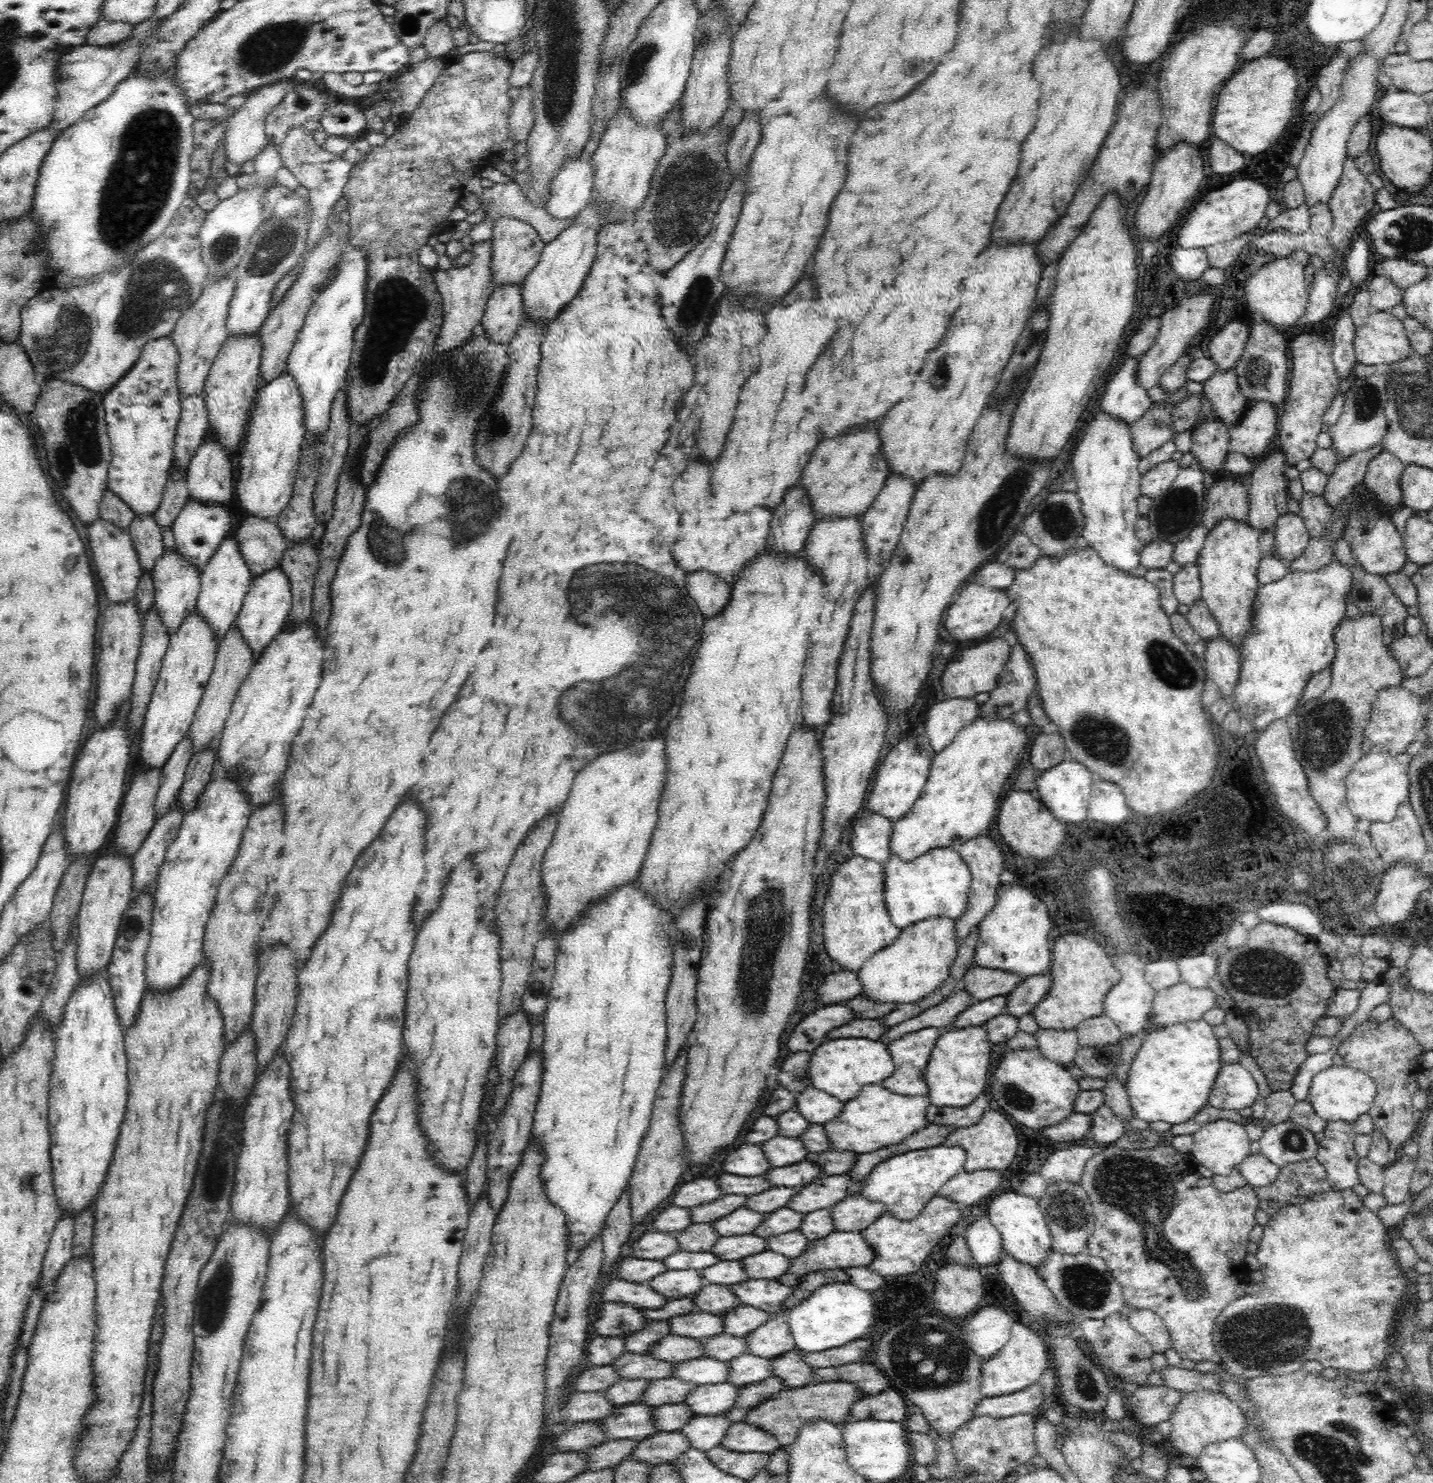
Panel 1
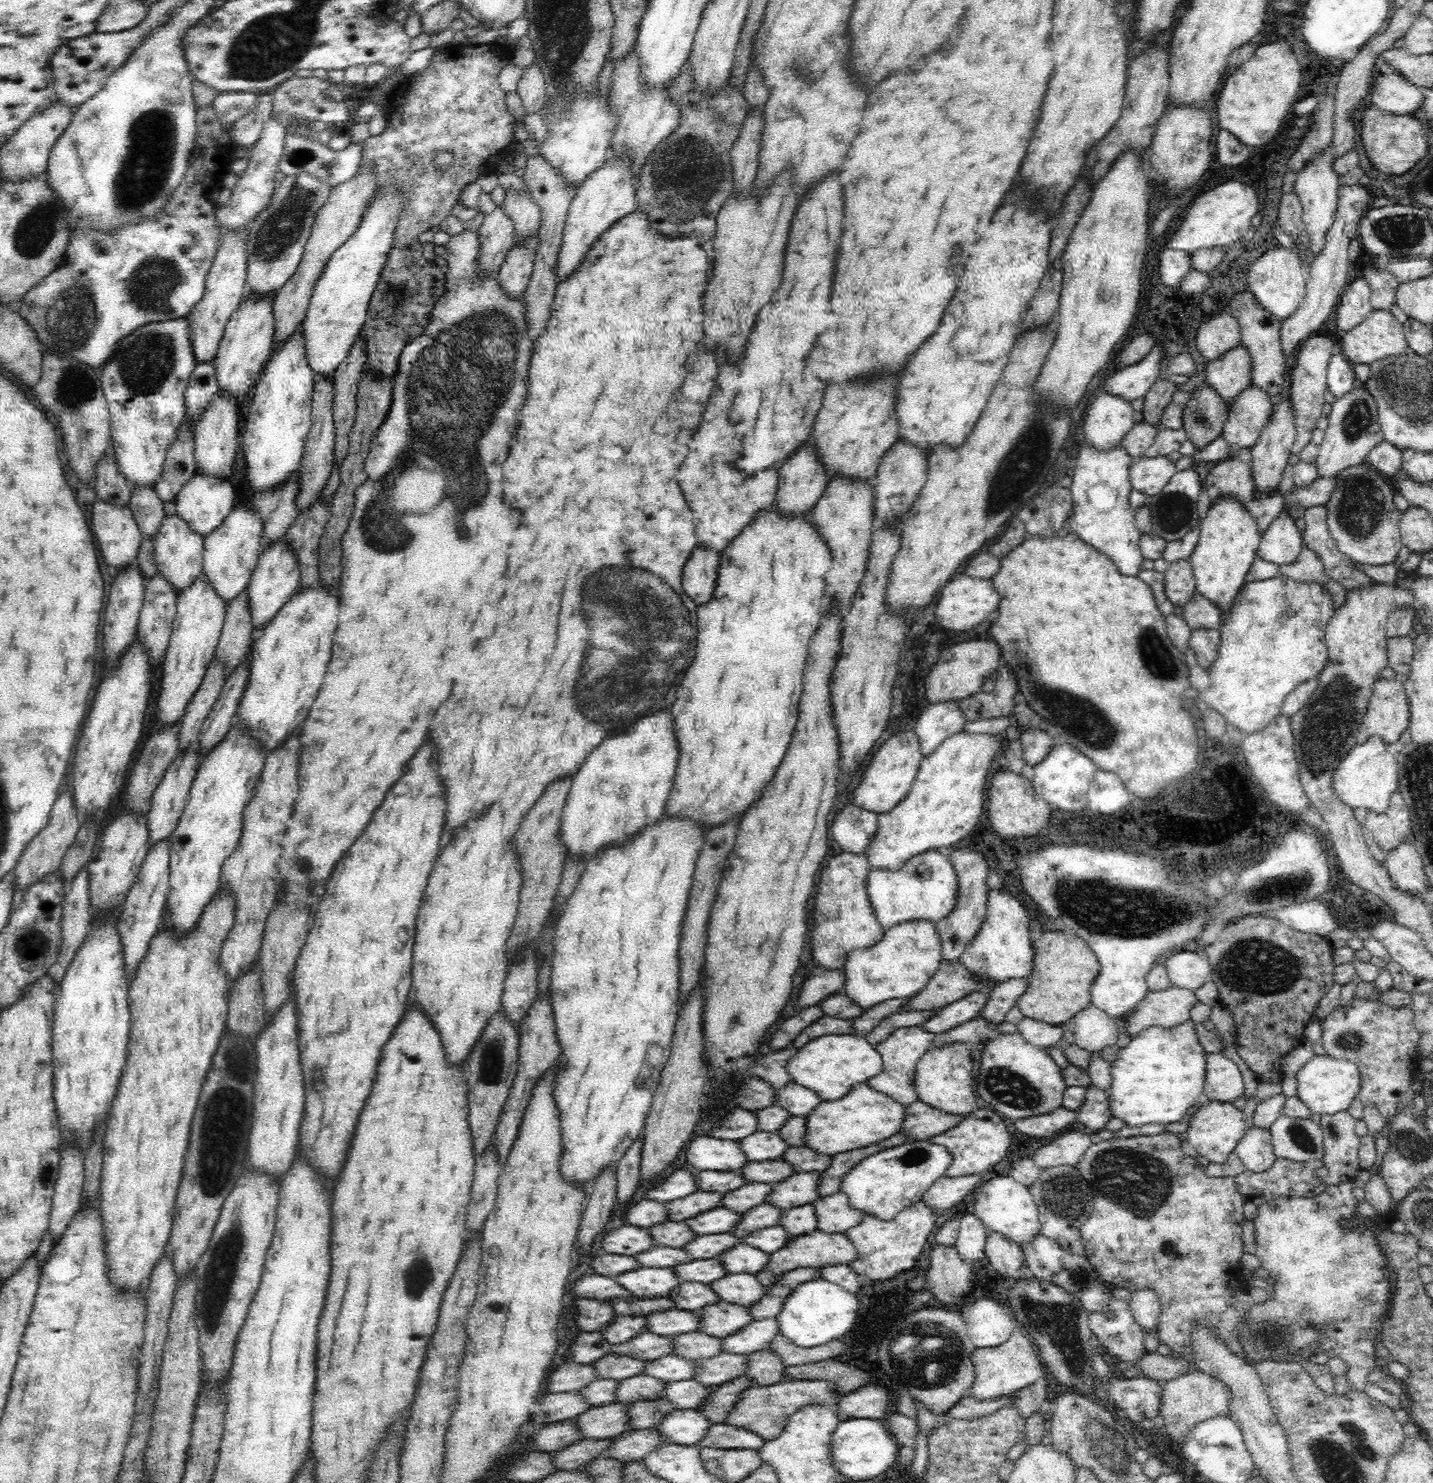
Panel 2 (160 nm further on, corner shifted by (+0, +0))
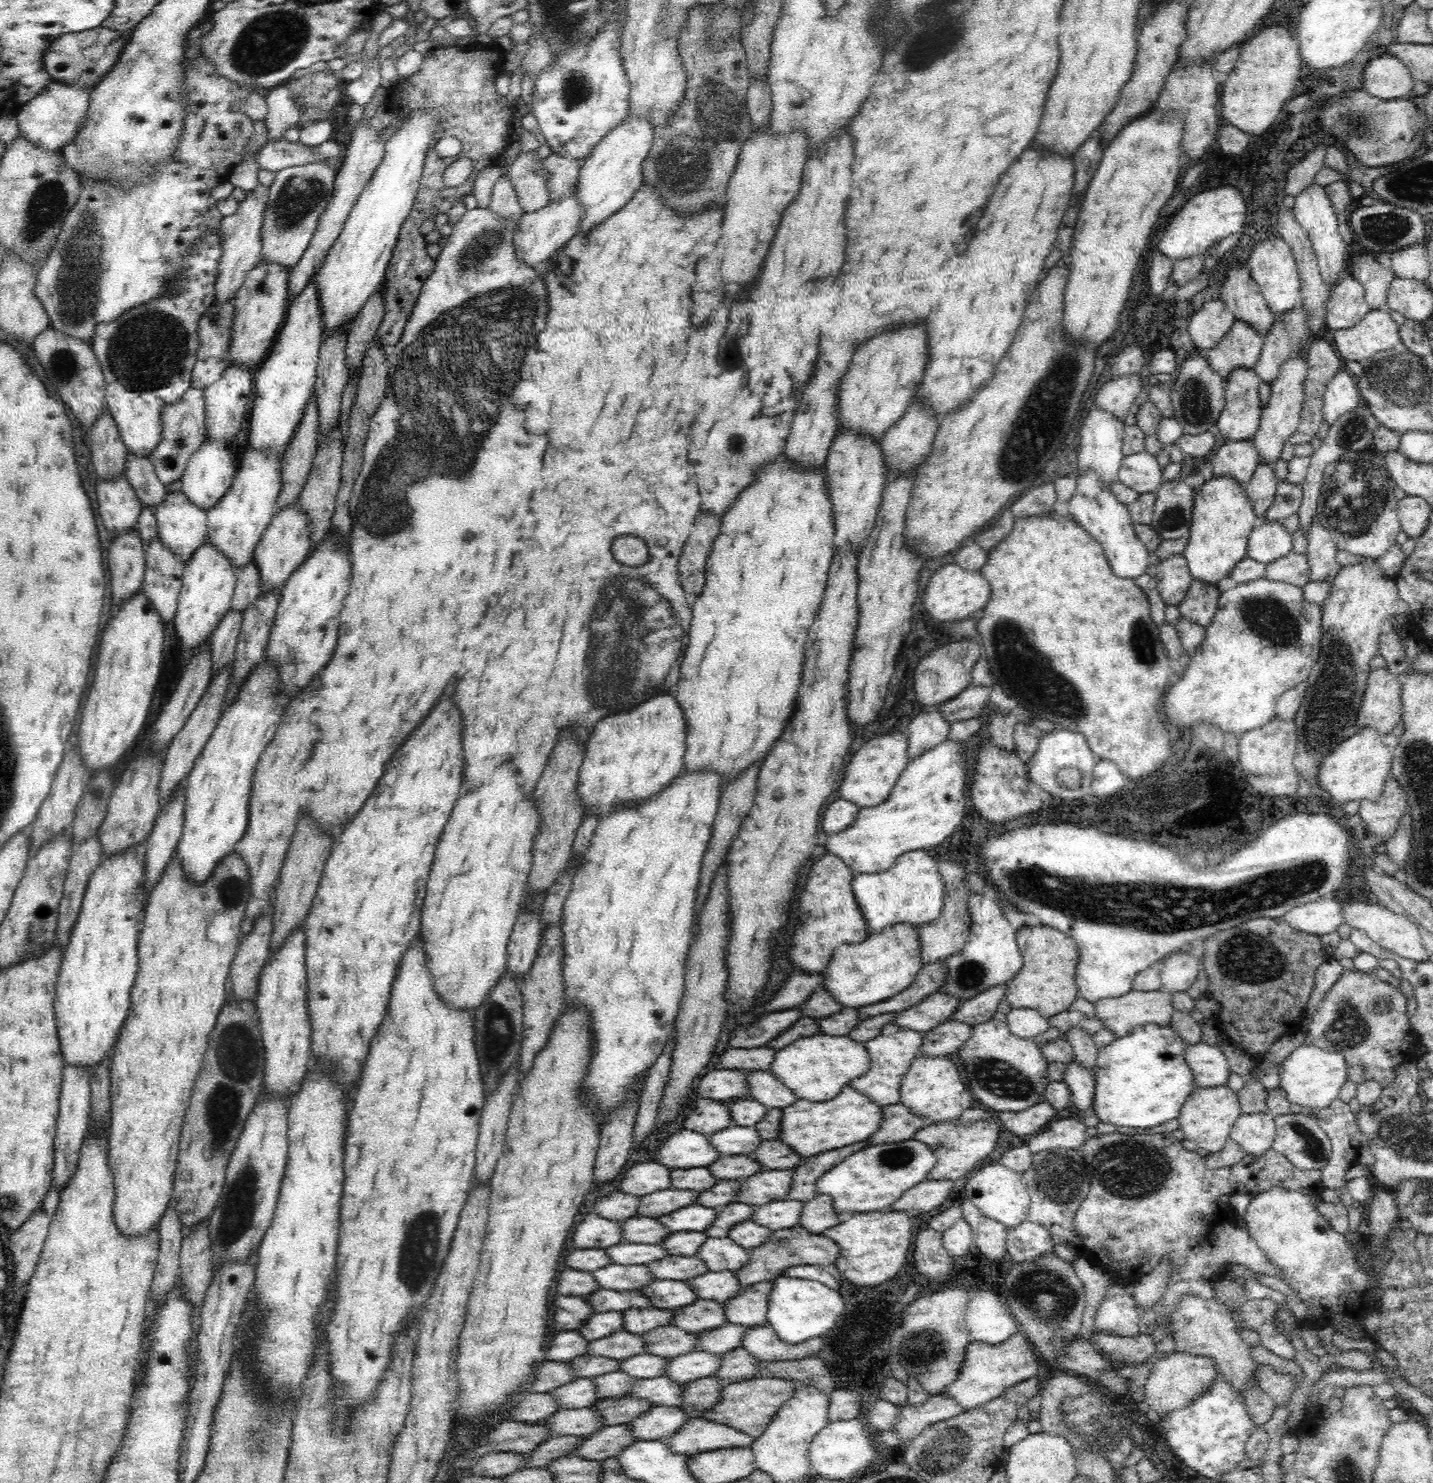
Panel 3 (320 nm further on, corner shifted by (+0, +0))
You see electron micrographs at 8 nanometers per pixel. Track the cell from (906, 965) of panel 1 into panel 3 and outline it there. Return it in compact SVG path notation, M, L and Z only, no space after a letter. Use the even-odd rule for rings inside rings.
M892 924L856 944L838 945L824 973L823 987L844 1007L865 1007L882 1002L908 988L926 966L920 956L918 926Z

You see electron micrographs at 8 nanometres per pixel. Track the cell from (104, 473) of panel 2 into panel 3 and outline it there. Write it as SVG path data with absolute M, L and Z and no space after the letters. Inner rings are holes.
M109 411L100 414L93 422L88 443L98 481L114 480L120 474L125 474L128 449L124 446L118 425Z

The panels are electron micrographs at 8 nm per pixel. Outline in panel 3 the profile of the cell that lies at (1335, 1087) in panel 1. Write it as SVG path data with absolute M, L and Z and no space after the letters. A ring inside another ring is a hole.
M1300 1045L1283 1061L1279 1070L1281 1089L1294 1104L1310 1109L1326 1108L1337 1096L1341 1086L1348 1080L1347 1066L1342 1053L1331 1053L1316 1045Z

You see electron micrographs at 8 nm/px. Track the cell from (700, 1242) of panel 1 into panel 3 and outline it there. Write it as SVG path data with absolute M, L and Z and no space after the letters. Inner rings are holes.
M636 1215L618 1223L623 1240L634 1244L661 1244L670 1234L658 1219L649 1216Z

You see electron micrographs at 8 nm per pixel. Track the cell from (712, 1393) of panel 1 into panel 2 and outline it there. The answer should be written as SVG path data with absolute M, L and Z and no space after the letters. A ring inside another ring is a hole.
M692 1380L667 1382L662 1389L661 1398L669 1400L676 1409L696 1409L711 1393L712 1386L706 1386Z

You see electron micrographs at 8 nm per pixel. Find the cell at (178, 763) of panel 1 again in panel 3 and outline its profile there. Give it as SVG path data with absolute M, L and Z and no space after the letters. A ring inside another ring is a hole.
M228 609L222 617L220 626L211 634L212 677L219 673L230 661L234 660L239 634L243 624L243 614Z

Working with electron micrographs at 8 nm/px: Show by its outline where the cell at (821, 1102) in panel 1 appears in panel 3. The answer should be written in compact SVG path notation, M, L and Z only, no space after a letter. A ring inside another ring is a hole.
M741 1071L748 1082L749 1098L763 1104L768 1109L783 1109L800 1100L770 1071Z

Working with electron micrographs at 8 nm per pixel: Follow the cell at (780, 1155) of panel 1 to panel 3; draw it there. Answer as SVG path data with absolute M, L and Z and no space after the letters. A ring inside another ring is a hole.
M730 1125L708 1135L711 1146L722 1155L750 1155L763 1141L754 1127Z

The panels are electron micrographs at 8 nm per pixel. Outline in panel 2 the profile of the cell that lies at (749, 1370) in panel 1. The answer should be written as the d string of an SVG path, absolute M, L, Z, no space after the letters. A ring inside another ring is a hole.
M722 1352L714 1358L698 1361L693 1379L706 1386L718 1386L745 1373L748 1356Z

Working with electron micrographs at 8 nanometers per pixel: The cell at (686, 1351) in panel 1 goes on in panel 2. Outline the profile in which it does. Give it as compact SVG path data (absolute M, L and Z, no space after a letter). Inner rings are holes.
M644 1332L644 1334L638 1334L638 1336L629 1341L613 1344L611 1346L611 1354L646 1362L672 1356L674 1352L671 1337Z

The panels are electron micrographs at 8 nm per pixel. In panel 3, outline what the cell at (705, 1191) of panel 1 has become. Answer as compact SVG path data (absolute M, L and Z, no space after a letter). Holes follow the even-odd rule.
M654 1161L629 1163L618 1178L617 1189L624 1194L646 1196L670 1189L670 1168Z

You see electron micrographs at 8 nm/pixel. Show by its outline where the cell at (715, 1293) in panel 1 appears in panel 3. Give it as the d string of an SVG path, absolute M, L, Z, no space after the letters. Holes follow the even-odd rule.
M655 1278L655 1281L649 1282L641 1288L641 1295L648 1298L652 1307L661 1310L670 1310L684 1308L688 1304L694 1304L696 1293L688 1286L687 1281L682 1280L662 1280Z

